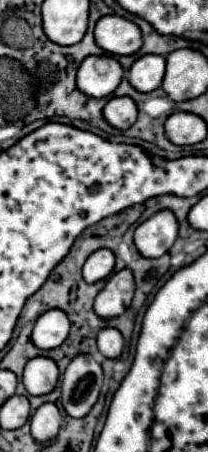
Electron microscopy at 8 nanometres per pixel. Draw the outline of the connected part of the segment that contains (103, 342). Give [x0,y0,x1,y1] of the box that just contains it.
[97,327,123,359]

